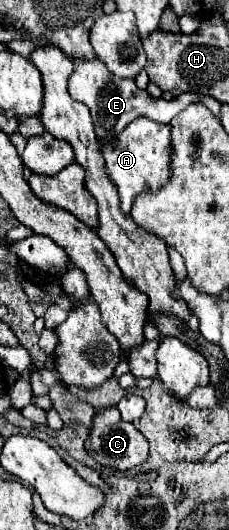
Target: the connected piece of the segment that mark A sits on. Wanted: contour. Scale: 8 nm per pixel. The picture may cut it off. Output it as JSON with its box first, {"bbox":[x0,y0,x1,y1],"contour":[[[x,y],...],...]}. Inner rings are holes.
{"bbox":[99,117,173,215],"contour":[[[147,117],[135,119],[129,127],[125,127],[115,141],[99,141],[101,155],[105,157],[105,173],[113,181],[119,193],[121,211],[125,215],[131,213],[133,201],[139,193],[159,191],[171,177],[173,165],[173,147],[171,147],[171,127],[151,121]]]}

